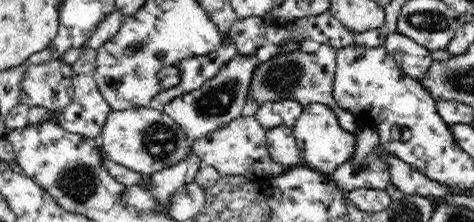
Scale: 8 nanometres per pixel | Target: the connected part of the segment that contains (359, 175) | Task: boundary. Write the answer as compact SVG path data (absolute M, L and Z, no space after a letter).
M358 128L355 132L357 137L356 148L354 148L354 157L346 161L344 165L338 166L330 176L337 183L337 186L345 193L353 189L386 189L391 184L390 172L387 168L387 162L383 161L381 153L381 143L377 130L372 128Z

